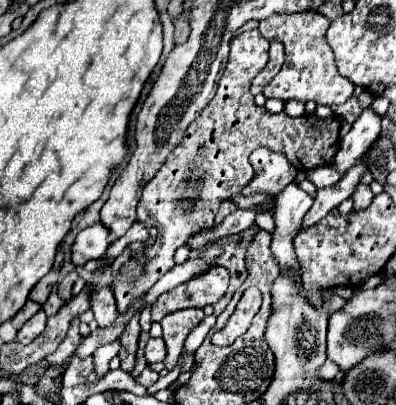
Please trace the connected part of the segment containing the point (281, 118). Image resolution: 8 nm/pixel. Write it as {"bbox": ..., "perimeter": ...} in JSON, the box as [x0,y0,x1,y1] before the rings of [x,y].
{"bbox":[113,29,339,313],"perimeter":[[[257,29],[245,31],[231,41],[229,63],[215,97],[189,125],[183,141],[167,157],[159,173],[143,187],[143,195],[137,205],[137,221],[155,227],[159,235],[151,247],[135,255],[135,259],[143,263],[143,273],[137,275],[135,281],[125,281],[121,273],[115,277],[113,291],[121,313],[127,311],[133,301],[145,295],[145,291],[149,291],[149,287],[153,287],[157,279],[161,279],[161,275],[175,265],[173,253],[191,233],[215,225],[213,219],[221,201],[239,195],[245,189],[245,183],[253,179],[249,155],[257,147],[269,147],[285,153],[299,171],[309,171],[331,163],[339,147],[339,115],[331,115],[329,119],[317,119],[307,113],[301,117],[289,117],[284,111],[271,114],[265,107],[261,109],[255,105],[249,87],[257,73],[265,69],[267,61],[269,41],[263,39]]]}

